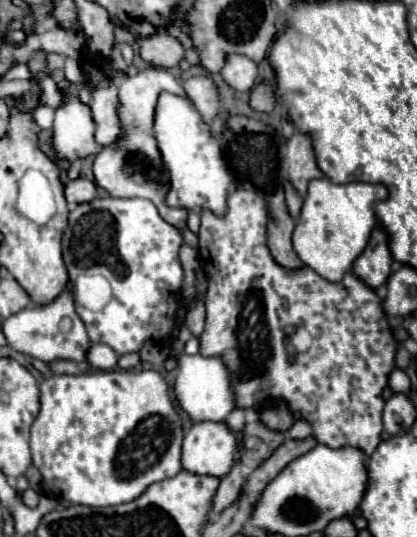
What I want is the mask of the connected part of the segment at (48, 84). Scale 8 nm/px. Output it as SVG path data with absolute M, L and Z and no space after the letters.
M38 73L38 75L32 75L32 79L40 85L40 89L42 89L42 101L40 103L44 103L44 105L50 105L50 107L62 107L64 105L64 95L62 95L62 91L56 87L56 83L54 83L54 79L52 77L48 77L46 73Z

